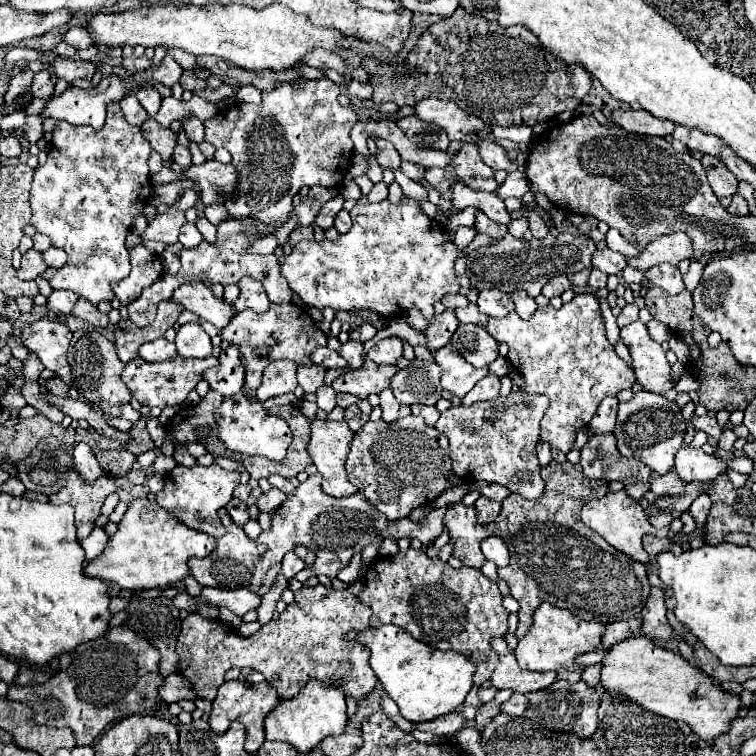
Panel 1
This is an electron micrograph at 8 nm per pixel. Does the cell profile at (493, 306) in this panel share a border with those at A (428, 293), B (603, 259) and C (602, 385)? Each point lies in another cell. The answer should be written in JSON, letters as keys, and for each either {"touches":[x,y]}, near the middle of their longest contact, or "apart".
{"A":"apart","B":"apart","C":{"touches":[501,317]}}

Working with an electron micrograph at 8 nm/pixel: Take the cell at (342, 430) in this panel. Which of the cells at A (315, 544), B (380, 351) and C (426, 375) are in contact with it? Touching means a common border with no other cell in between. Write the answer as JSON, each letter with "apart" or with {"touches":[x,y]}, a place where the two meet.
{"A":{"touches":[331,495]},"B":"apart","C":"apart"}

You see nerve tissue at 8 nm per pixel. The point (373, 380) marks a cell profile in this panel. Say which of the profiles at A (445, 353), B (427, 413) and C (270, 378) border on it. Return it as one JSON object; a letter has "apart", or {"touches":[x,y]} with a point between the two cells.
{"A":"apart","B":"apart","C":"apart"}

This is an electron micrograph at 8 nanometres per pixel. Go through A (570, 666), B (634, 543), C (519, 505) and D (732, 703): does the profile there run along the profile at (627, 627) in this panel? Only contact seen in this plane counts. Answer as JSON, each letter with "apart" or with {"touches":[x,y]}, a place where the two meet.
{"A":{"touches":[603,635]},"B":"apart","C":{"touches":[622,619]},"D":{"touches":[624,639]}}

